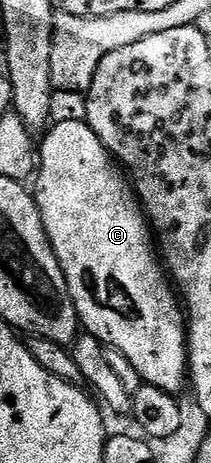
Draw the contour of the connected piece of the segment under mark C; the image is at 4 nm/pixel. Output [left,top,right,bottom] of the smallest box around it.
[34,118,189,395]

